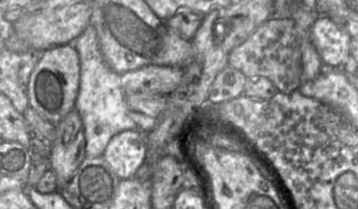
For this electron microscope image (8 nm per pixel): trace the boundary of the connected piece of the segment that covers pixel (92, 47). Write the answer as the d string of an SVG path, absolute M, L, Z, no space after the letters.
M89 24L73 45L78 52L80 63L79 90L74 108L79 113L84 128L85 155L98 157L103 155L114 135L126 130L139 129L128 115L120 75L109 68L103 58L95 27Z

